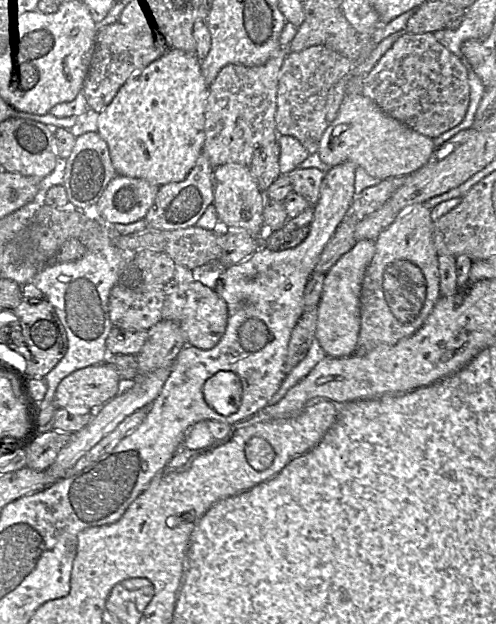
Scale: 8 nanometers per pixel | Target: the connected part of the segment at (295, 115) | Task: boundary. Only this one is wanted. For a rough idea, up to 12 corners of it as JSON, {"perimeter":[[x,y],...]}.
{"perimeter":[[311,46],[279,73],[277,135],[315,154],[330,89],[353,62]]}

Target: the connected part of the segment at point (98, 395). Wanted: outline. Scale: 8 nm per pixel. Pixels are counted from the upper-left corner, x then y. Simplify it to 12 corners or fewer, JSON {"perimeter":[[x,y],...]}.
{"perimeter":[[96,364],[65,377],[52,403],[86,414],[113,399],[123,382]]}

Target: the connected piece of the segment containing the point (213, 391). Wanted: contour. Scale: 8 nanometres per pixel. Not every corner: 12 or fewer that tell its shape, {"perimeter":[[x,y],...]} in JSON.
{"perimeter":[[219,371],[203,386],[206,403],[217,413],[235,413],[242,383]]}

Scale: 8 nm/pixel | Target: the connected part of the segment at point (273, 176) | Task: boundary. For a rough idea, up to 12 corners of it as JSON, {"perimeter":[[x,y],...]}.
{"perimeter":[[277,141],[254,151],[250,171],[261,192],[280,175]]}

